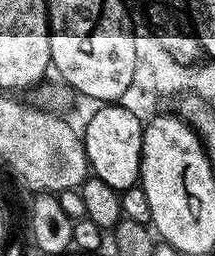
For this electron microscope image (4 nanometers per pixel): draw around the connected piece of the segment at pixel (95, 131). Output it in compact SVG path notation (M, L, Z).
M103 104L98 109L88 120L87 127L81 130L87 165L94 177L105 180L109 188L122 192L139 182L144 123L120 104Z

